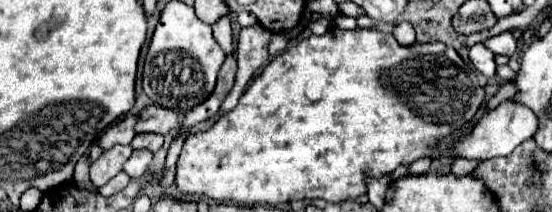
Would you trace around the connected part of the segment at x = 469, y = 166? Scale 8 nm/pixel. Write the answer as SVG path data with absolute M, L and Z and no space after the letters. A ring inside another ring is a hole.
M455 159L451 165L451 173L453 175L467 175L469 171L473 171L479 163L477 161L465 161L465 159Z

